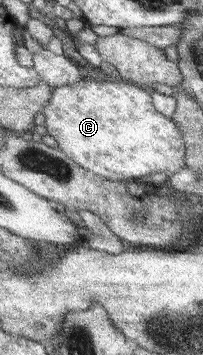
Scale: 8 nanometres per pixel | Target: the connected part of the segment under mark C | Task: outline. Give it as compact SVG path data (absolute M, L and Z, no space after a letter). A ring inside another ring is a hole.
M85 76L75 85L66 85L53 91L52 100L43 110L45 128L67 157L74 159L91 173L112 181L127 181L169 172L178 173L187 165L187 147L181 129L174 120L158 112L152 91L126 81L94 80Z

